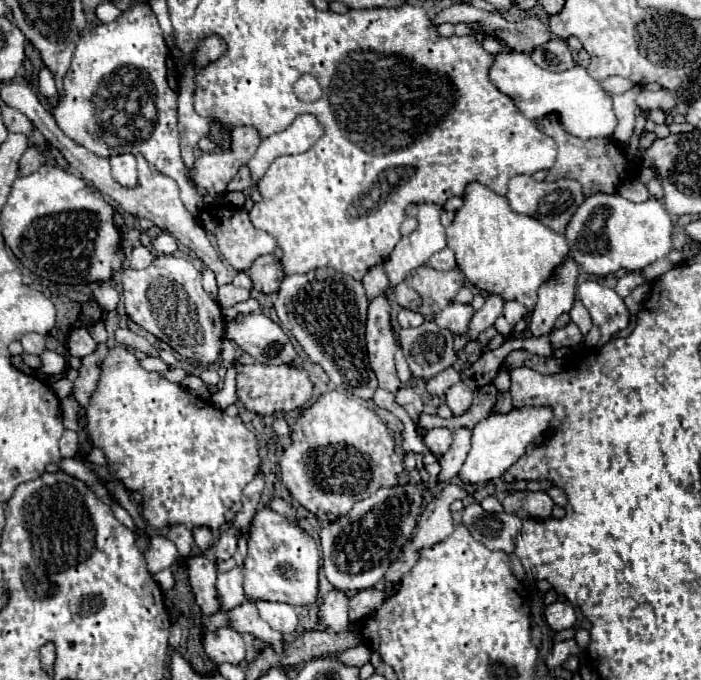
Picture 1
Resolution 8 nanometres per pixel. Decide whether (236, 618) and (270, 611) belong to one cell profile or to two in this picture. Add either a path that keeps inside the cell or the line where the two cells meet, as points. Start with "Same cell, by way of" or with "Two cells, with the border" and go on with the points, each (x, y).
Two cells, with the border (256, 603), (259, 615), (274, 630), (281, 632), (286, 637)

